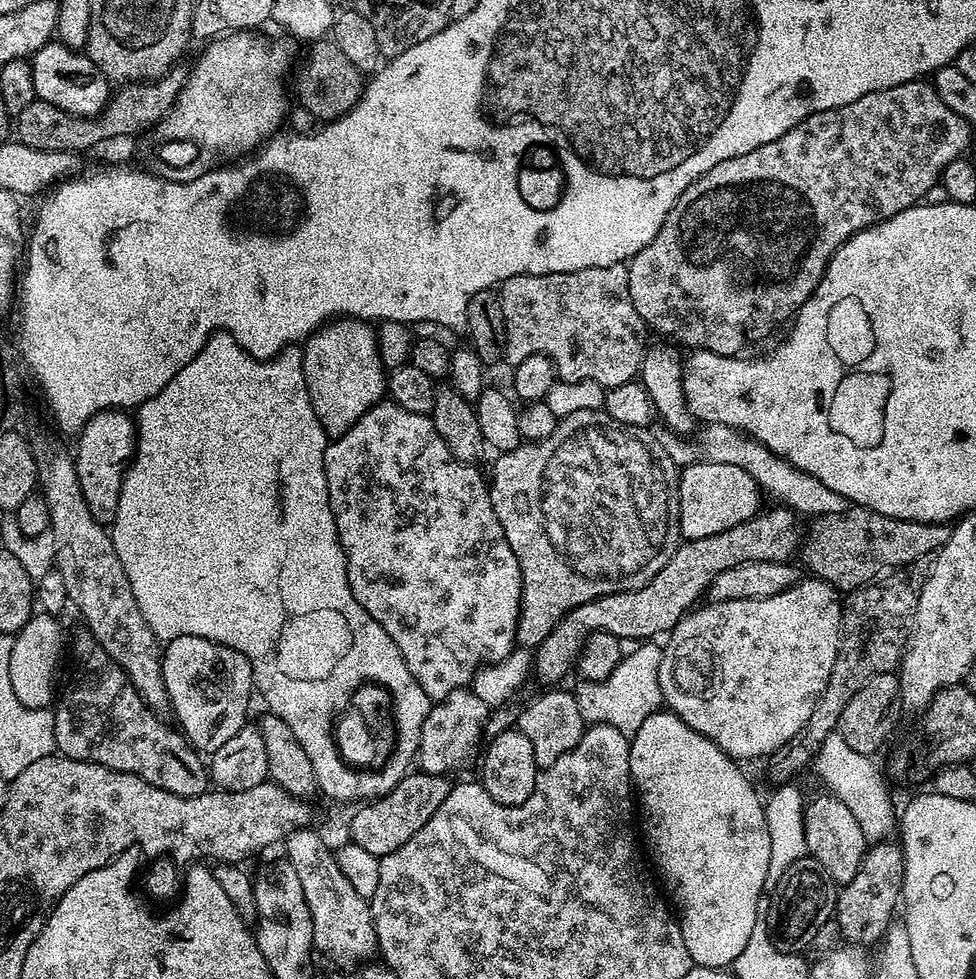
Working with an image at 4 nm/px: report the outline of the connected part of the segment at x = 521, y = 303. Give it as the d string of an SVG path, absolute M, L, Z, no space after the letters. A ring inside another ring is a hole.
M627 263L612 264L608 268L587 268L586 270L570 270L562 274L526 274L525 276L515 276L499 285L498 293L502 306L502 318L505 319L503 359L515 366L521 364L530 354L542 354L551 356L552 364L556 367L556 375L561 381L566 383L586 383L589 386L600 384L605 390L622 386L637 379L640 371L640 361L644 359L646 347L646 329L641 320L638 310L634 310L634 302L630 298L630 286L628 285ZM572 347L580 348L580 352L568 352Z

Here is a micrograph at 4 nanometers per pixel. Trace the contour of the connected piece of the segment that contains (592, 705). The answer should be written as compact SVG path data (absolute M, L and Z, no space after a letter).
M644 642L633 655L621 659L610 678L597 684L577 683L574 695L578 710L582 710L585 725L609 724L614 726L614 730L625 734L636 732L638 726L642 726L642 722L646 722L646 718L650 718L650 714L658 711L662 704L658 682L661 655L662 648L659 643Z

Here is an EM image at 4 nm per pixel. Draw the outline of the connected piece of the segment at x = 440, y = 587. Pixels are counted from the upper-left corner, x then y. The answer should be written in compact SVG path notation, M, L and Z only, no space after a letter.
M393 402L375 404L350 430L335 437L324 452L324 473L328 487L330 510L334 514L336 533L348 563L348 581L356 603L362 605L366 614L378 622L386 634L390 634L390 642L398 646L398 654L410 666L410 674L426 690L429 701L444 700L452 692L467 689L477 672L486 664L502 662L517 647L516 627L520 617L520 595L522 594L522 578L518 558L514 558L514 550L510 550L510 542L506 542L502 526L492 509L492 499L488 493L489 485L480 477L479 467L464 464L450 454L442 434L434 426L431 415L411 413Z

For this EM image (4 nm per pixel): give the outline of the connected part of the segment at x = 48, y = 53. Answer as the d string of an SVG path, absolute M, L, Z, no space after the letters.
M50 42L31 53L31 60L35 99L50 102L50 106L58 106L58 110L66 110L66 114L75 116L95 118L103 113L108 104L110 82L83 51L67 48L59 42Z

